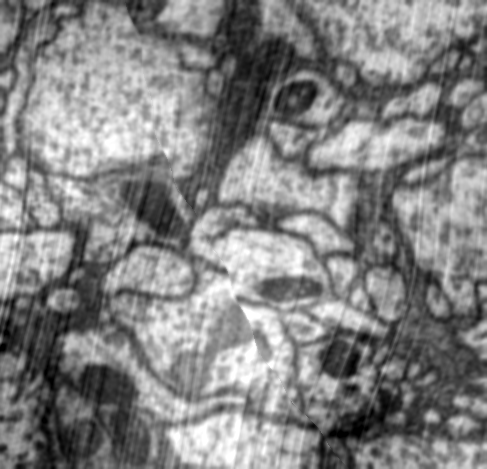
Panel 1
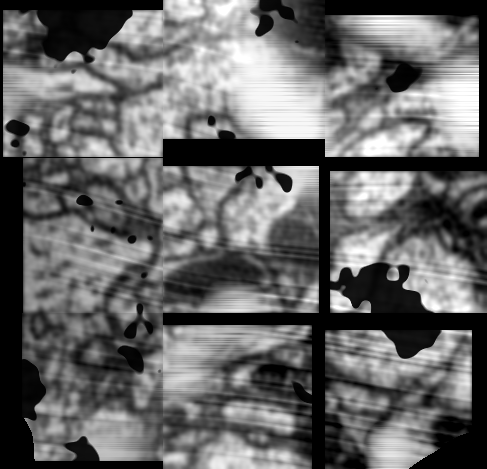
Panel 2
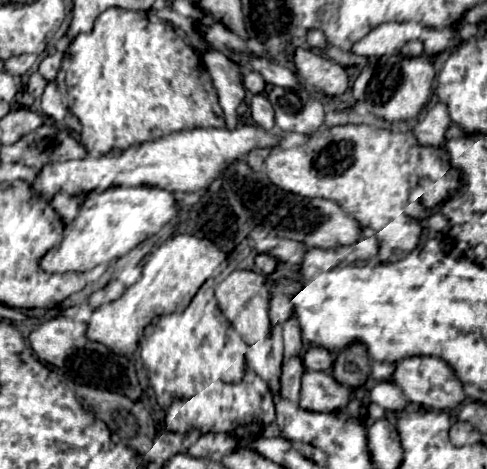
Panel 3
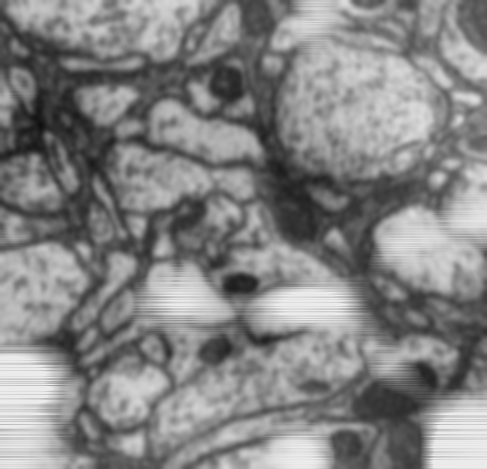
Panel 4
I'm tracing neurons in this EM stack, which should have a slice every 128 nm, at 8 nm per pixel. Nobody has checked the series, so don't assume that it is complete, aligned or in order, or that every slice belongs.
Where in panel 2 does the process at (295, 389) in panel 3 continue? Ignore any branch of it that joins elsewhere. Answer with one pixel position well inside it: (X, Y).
(157, 133)

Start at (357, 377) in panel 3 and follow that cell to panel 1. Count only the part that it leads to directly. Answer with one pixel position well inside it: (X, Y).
(387, 292)

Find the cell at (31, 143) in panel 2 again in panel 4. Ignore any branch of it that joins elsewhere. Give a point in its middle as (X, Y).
(74, 387)

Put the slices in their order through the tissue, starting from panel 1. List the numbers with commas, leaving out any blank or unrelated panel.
1, 4, 2, 3

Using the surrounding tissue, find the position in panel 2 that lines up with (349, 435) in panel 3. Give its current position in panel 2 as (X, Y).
(52, 130)

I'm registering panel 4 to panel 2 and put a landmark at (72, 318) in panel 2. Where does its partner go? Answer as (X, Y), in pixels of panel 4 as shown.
(38, 227)

